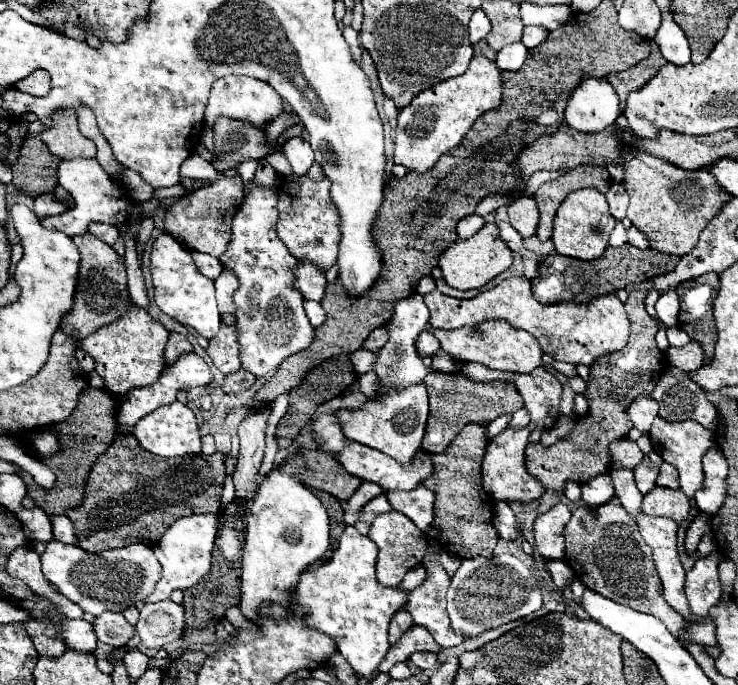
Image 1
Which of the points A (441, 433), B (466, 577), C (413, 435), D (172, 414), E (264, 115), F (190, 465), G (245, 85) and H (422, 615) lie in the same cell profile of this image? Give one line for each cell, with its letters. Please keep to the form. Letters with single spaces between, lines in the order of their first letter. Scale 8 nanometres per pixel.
A
B
C
D
E G
F
H

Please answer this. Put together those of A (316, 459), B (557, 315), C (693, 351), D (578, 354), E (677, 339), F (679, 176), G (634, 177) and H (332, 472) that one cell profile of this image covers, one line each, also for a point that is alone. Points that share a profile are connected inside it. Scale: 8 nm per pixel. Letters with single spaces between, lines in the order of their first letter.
A H
B D
C
E
F G

